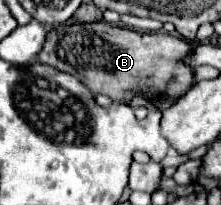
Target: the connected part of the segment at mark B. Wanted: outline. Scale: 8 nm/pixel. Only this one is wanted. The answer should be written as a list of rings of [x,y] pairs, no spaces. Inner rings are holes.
[[[108,22],[60,24],[46,34],[38,62],[76,76],[94,94],[110,96],[114,102],[130,100],[136,94],[182,96],[192,86],[192,70],[182,64],[190,44],[166,32],[136,32]]]

